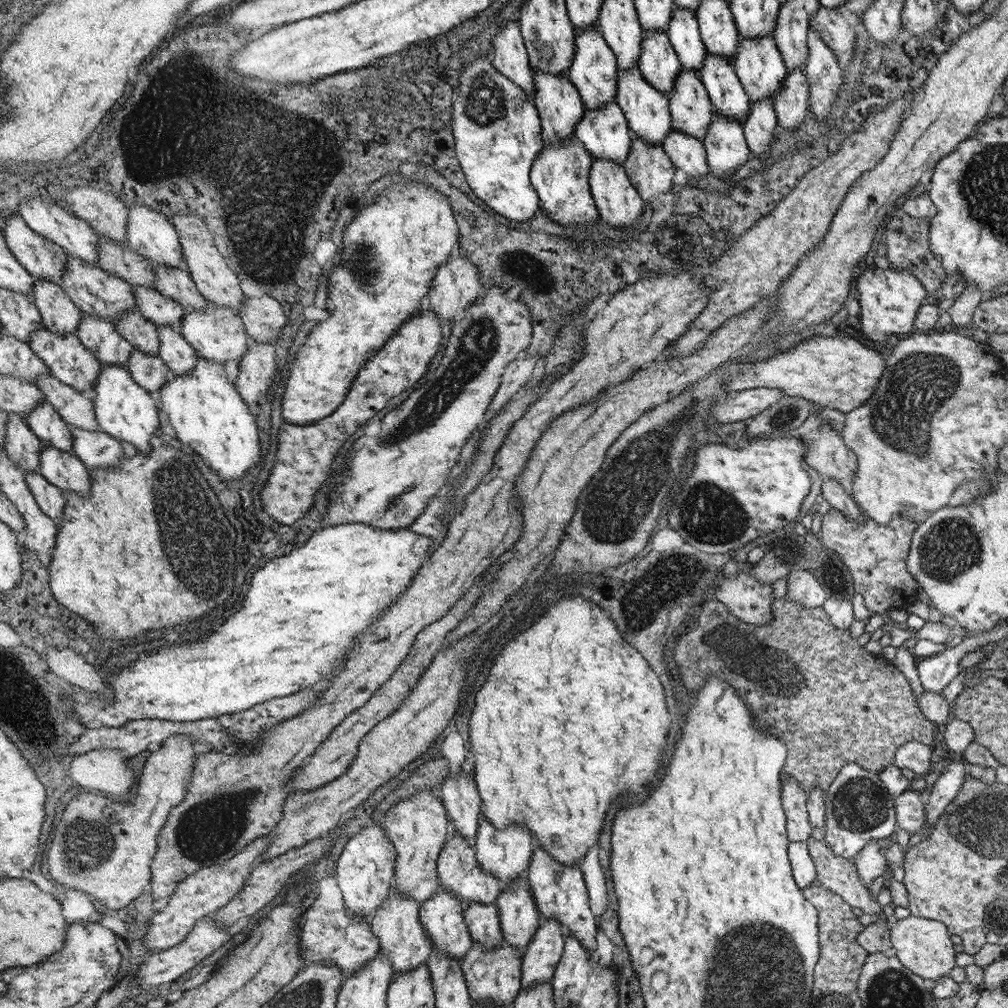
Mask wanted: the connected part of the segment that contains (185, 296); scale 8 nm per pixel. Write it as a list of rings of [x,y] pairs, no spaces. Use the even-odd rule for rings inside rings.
[[[153,266],[157,280],[155,280],[155,290],[163,294],[165,298],[175,300],[181,306],[191,306],[191,308],[205,308],[207,300],[199,294],[195,282],[187,272],[173,270],[167,266]]]

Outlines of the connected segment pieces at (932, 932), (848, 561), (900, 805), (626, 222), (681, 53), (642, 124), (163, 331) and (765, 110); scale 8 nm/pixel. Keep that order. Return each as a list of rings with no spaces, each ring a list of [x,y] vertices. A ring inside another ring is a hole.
[[[907,916],[903,920],[897,920],[893,928],[889,930],[889,940],[893,944],[893,950],[897,952],[899,962],[905,966],[905,970],[911,970],[913,974],[925,978],[929,984],[949,976],[951,968],[955,966],[955,954],[951,940],[949,940],[947,926],[937,922],[937,920],[925,920],[919,916]]]
[[[831,508],[823,516],[819,540],[825,550],[835,552],[849,568],[853,594],[861,594],[863,604],[871,616],[877,614],[887,618],[891,608],[901,610],[915,600],[919,586],[905,566],[915,528],[917,524],[901,514],[893,516],[889,524],[877,524],[869,516],[865,516],[865,512],[861,512],[861,520],[849,518],[835,508]]]
[[[909,790],[899,794],[895,798],[895,816],[897,816],[897,828],[909,834],[917,834],[927,822],[923,794],[909,792]]]
[[[593,158],[593,166],[589,172],[589,186],[591,186],[591,194],[595,200],[597,212],[603,222],[607,222],[609,226],[621,228],[621,230],[627,230],[639,222],[645,200],[641,200],[639,192],[635,190],[629,174],[625,174],[625,168],[621,164],[615,164],[611,160]]]
[[[673,8],[673,18],[669,20],[667,36],[683,70],[699,72],[701,66],[705,66],[705,56],[709,52],[705,48],[705,42],[701,40],[699,24],[691,10]]]
[[[619,68],[617,72],[617,108],[625,116],[627,128],[631,136],[641,138],[641,142],[649,142],[649,146],[661,146],[669,132],[673,132],[673,122],[669,114],[669,98],[653,88],[639,72],[639,68]]]
[[[157,326],[157,332],[161,338],[161,350],[157,356],[169,366],[171,374],[179,376],[191,372],[197,364],[197,354],[195,348],[181,336],[179,328]]]
[[[769,98],[751,104],[749,118],[743,122],[745,140],[749,142],[749,152],[755,158],[765,158],[769,154],[769,142],[775,130],[775,114]]]

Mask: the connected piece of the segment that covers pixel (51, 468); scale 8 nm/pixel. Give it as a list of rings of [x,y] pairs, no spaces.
[[[41,442],[41,464],[37,472],[51,484],[77,494],[91,492],[91,474],[87,466],[73,454],[53,448],[49,442]]]

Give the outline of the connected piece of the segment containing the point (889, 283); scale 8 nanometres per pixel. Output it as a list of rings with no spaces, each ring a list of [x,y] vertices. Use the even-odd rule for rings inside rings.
[[[871,266],[857,278],[855,296],[857,296],[859,308],[861,308],[859,322],[861,322],[863,336],[875,344],[885,344],[887,336],[905,334],[911,330],[911,326],[915,324],[915,316],[925,302],[927,292],[925,292],[923,284],[903,268],[879,270],[879,268]]]

